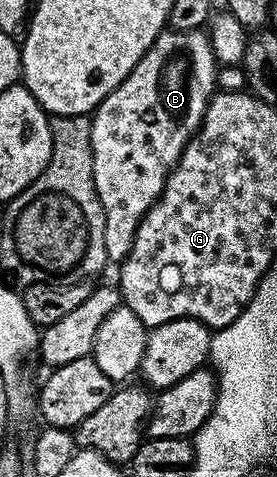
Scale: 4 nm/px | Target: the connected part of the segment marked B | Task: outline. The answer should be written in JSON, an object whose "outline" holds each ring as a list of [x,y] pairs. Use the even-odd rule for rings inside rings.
{"outline":[[[163,29],[156,37],[156,41],[152,41],[150,48],[144,53],[144,57],[140,57],[140,61],[132,69],[132,73],[128,73],[126,80],[112,93],[108,93],[108,97],[104,97],[101,105],[93,111],[90,119],[90,128],[92,129],[92,137],[90,138],[92,141],[92,177],[96,185],[96,193],[100,197],[100,205],[104,209],[104,249],[106,250],[107,260],[111,264],[121,264],[122,260],[128,257],[140,221],[148,213],[150,206],[160,197],[160,193],[166,184],[166,179],[170,176],[170,171],[178,164],[178,158],[182,156],[184,148],[190,144],[191,137],[198,132],[198,126],[202,123],[206,107],[210,103],[210,97],[216,91],[214,82],[218,79],[218,71],[220,72],[220,64],[214,58],[210,37],[205,30],[171,31]]]}

